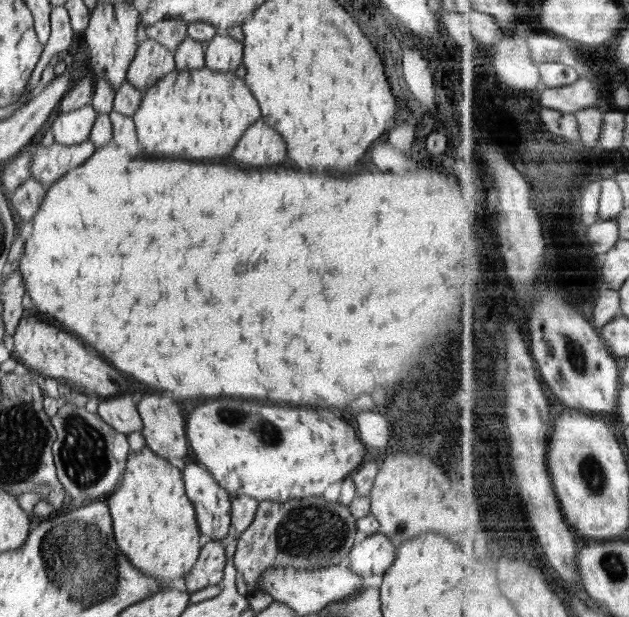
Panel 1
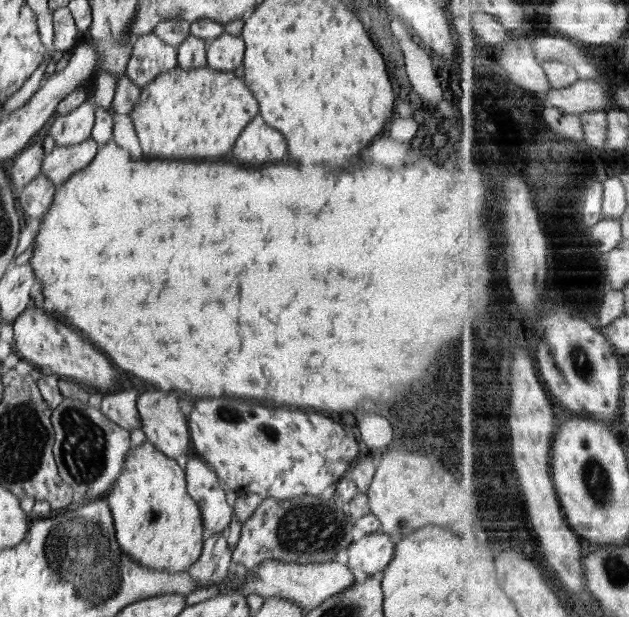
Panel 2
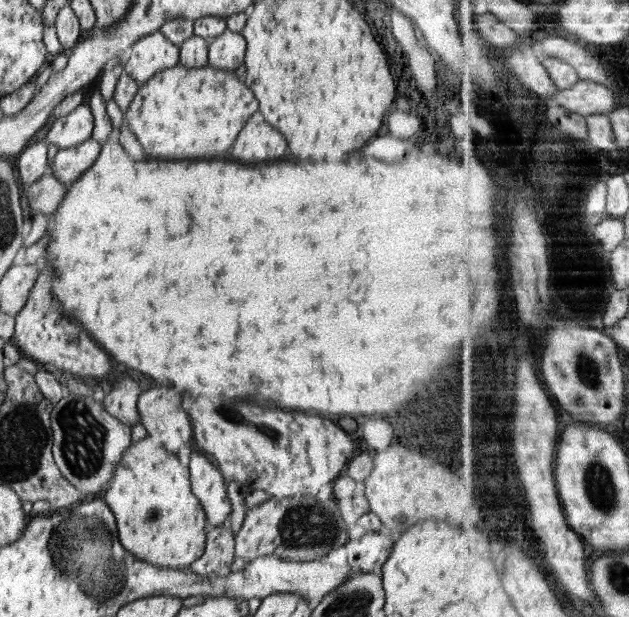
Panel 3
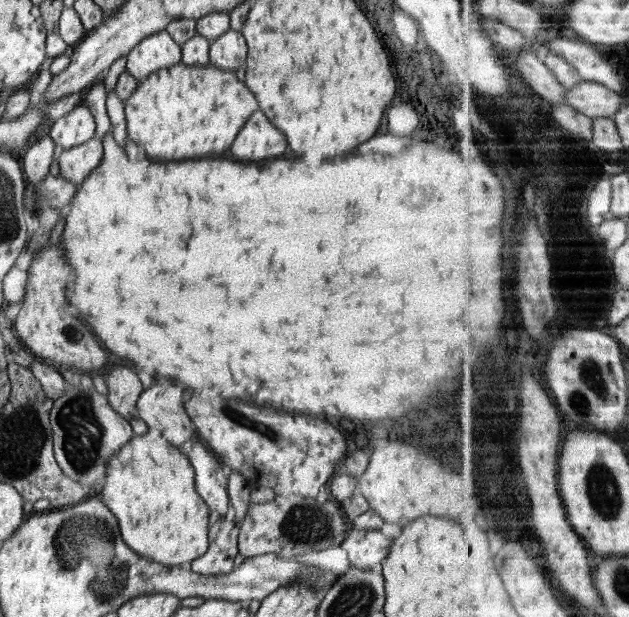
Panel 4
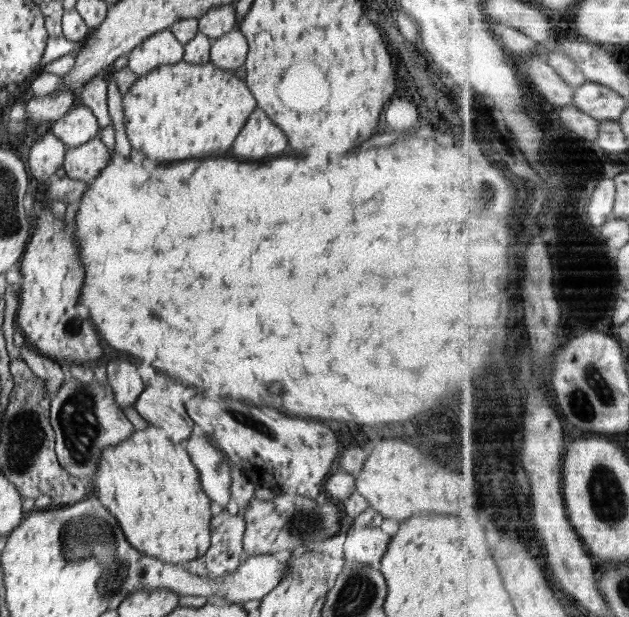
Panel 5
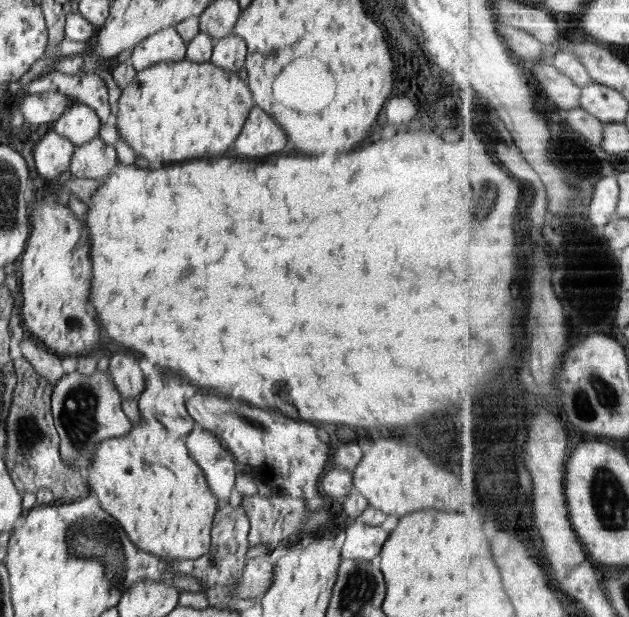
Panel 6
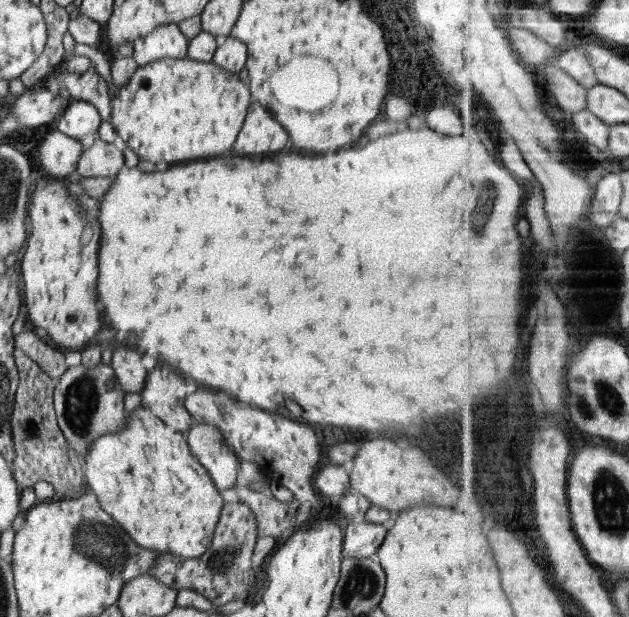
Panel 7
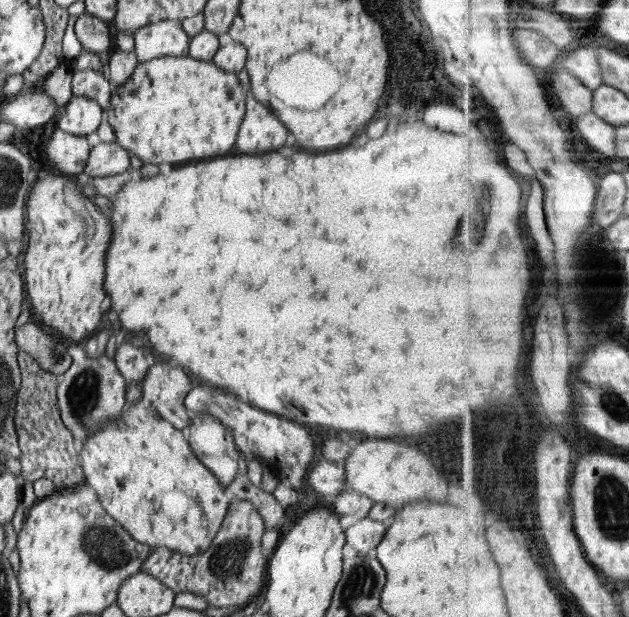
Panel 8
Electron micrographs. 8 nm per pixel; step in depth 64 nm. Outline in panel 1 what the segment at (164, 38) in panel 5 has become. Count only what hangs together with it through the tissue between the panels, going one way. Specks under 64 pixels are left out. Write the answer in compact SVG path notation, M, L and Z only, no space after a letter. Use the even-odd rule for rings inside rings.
M148 37L137 42L137 49L136 58L128 68L127 81L144 94L160 78L176 69L174 53Z

